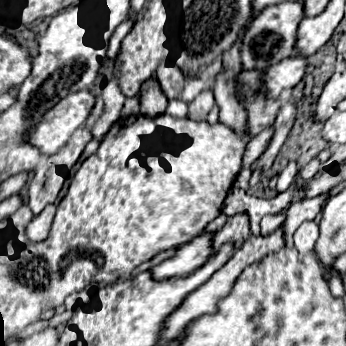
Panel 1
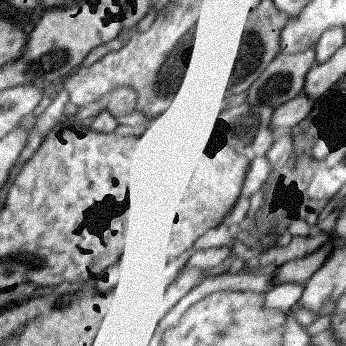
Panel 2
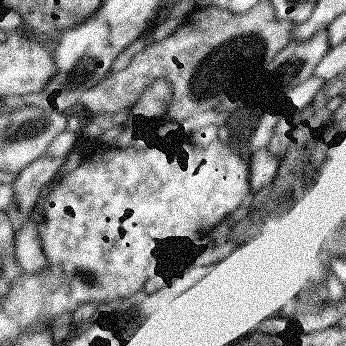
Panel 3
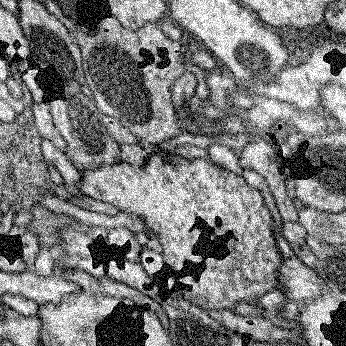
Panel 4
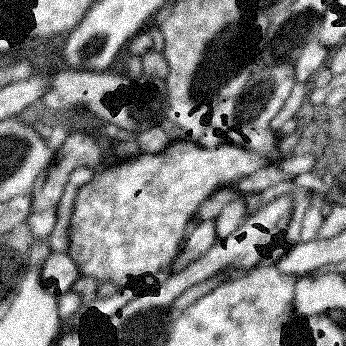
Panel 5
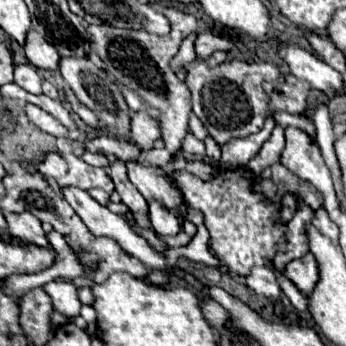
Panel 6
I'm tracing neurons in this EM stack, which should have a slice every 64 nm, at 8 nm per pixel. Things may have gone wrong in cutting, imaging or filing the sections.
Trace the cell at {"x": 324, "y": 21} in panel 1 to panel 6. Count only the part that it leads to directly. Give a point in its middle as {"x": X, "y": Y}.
{"x": 8, "y": 11}

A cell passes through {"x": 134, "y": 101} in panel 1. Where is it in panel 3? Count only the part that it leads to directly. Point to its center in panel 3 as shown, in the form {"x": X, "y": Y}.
{"x": 152, "y": 104}

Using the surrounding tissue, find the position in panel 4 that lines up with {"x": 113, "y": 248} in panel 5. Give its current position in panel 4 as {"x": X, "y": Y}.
{"x": 229, "y": 263}

